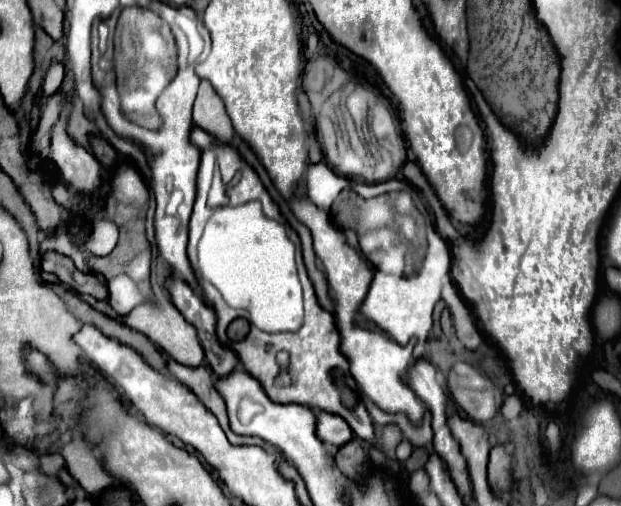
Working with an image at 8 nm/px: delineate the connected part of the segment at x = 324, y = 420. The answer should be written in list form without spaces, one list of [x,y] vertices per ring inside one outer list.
[[[317,411],[315,413],[315,433],[317,437],[333,447],[341,447],[353,437],[353,429],[347,425],[347,421],[335,413]]]

